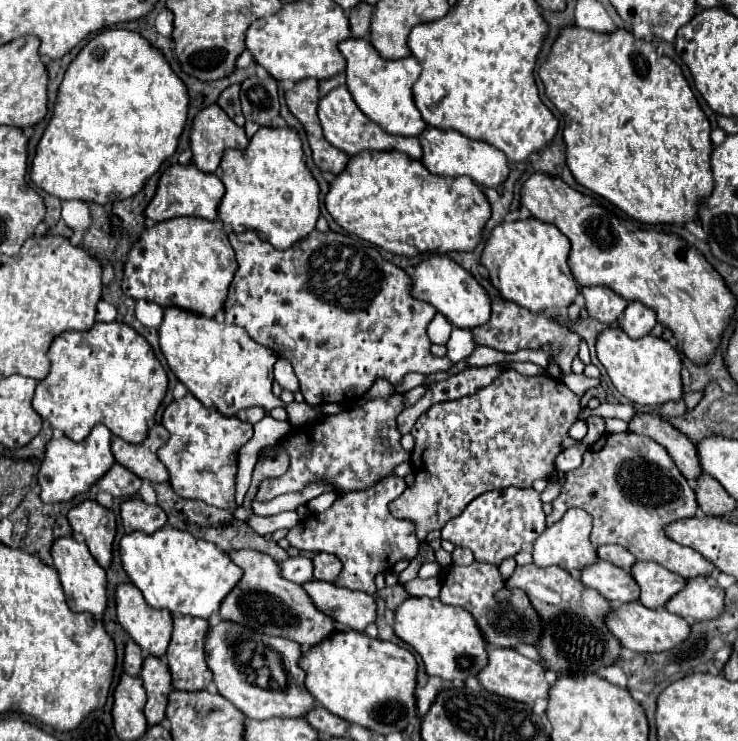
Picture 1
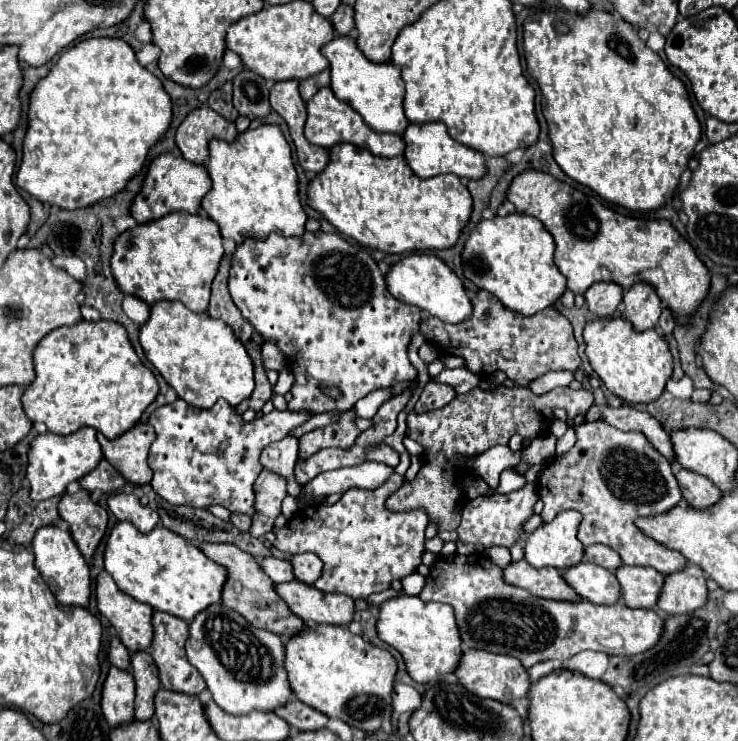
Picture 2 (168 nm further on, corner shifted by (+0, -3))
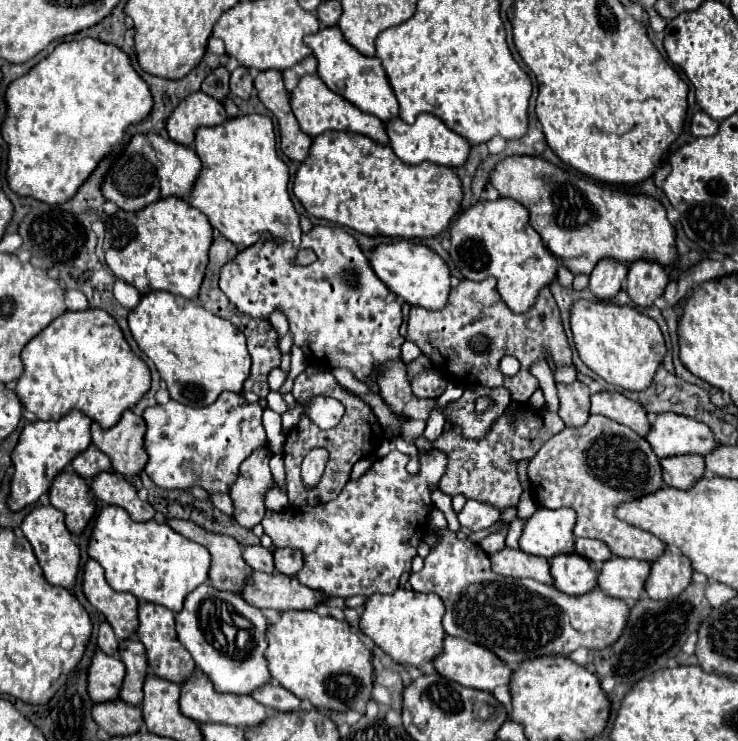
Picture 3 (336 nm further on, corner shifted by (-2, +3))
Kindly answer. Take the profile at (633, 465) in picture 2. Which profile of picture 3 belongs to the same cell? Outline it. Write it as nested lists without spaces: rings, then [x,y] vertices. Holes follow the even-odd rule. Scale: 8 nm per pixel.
[[[590,416],[584,426],[564,428],[530,460],[528,476],[532,492],[542,508],[556,510],[568,506],[576,510],[578,520],[574,536],[598,538],[610,546],[614,556],[620,558],[640,558],[652,562],[666,552],[666,544],[662,544],[656,536],[640,528],[632,528],[614,514],[614,508],[620,504],[654,494],[664,486],[660,458],[652,452],[648,440],[632,432],[628,426],[604,416]]]

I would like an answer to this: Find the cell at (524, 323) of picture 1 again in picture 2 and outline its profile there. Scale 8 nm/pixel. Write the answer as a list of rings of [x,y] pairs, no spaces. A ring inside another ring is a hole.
[[[478,290],[472,298],[472,316],[460,324],[442,324],[434,316],[422,316],[420,334],[438,352],[444,350],[450,356],[460,356],[466,368],[474,374],[492,376],[502,370],[516,386],[528,388],[528,384],[547,372],[569,370],[576,372],[580,366],[578,344],[572,334],[572,324],[554,308],[548,306],[542,312],[522,318],[512,310],[506,310],[494,294]]]

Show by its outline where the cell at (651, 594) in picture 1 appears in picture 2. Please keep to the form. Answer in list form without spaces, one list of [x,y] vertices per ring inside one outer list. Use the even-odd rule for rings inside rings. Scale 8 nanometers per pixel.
[[[620,566],[616,570],[620,584],[620,598],[632,608],[652,608],[658,602],[658,590],[662,588],[664,574],[654,568],[640,566]]]

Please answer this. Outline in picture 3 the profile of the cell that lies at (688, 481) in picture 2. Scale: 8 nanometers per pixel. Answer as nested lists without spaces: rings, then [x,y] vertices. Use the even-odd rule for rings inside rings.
[[[672,456],[660,460],[664,468],[666,486],[674,486],[678,490],[692,488],[706,472],[706,464],[702,456]]]

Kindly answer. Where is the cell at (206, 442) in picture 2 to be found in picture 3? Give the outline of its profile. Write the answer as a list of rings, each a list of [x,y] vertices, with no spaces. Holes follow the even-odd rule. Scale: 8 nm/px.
[[[222,392],[218,400],[210,406],[192,408],[184,406],[176,400],[170,400],[168,404],[158,404],[152,408],[146,408],[142,418],[146,420],[146,454],[148,464],[144,472],[152,478],[152,482],[164,490],[190,490],[192,486],[200,486],[210,494],[228,494],[228,488],[236,482],[236,476],[240,472],[240,464],[258,448],[266,446],[266,430],[262,424],[262,406],[260,404],[248,404],[244,394],[236,392]]]

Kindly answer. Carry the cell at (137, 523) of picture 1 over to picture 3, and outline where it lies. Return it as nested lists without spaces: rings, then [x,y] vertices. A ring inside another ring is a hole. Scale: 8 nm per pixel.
[[[98,474],[96,480],[92,480],[90,488],[94,496],[102,502],[124,508],[134,522],[148,522],[154,518],[154,508],[148,502],[142,502],[136,488],[128,480],[118,478],[116,474]]]

